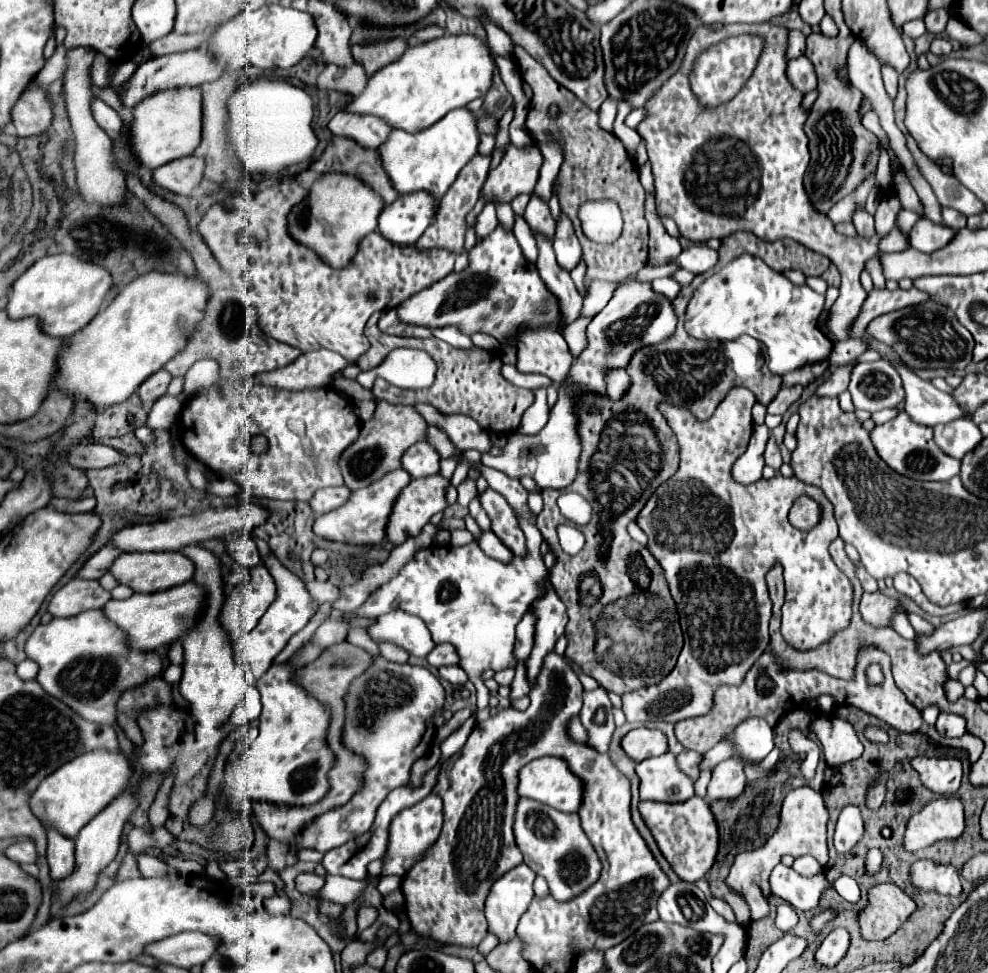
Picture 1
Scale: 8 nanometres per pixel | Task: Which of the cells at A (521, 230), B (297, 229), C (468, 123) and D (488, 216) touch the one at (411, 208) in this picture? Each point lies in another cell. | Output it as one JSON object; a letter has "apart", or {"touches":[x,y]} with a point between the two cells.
{"A":"apart","B":{"touches":[379,216]},"C":{"touches":[423,190]},"D":"apart"}

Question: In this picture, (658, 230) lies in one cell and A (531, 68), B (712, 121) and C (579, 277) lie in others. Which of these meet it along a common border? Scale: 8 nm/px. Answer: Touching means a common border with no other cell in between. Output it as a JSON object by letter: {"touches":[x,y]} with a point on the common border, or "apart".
{"A":{"touches":[648,238]},"B":{"touches":[654,206]},"C":"apart"}

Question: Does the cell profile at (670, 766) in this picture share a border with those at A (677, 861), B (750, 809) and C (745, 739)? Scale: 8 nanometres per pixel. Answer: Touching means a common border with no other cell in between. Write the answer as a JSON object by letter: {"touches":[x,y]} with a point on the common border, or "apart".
{"A":{"touches":[667,802]},"B":"apart","C":"apart"}

